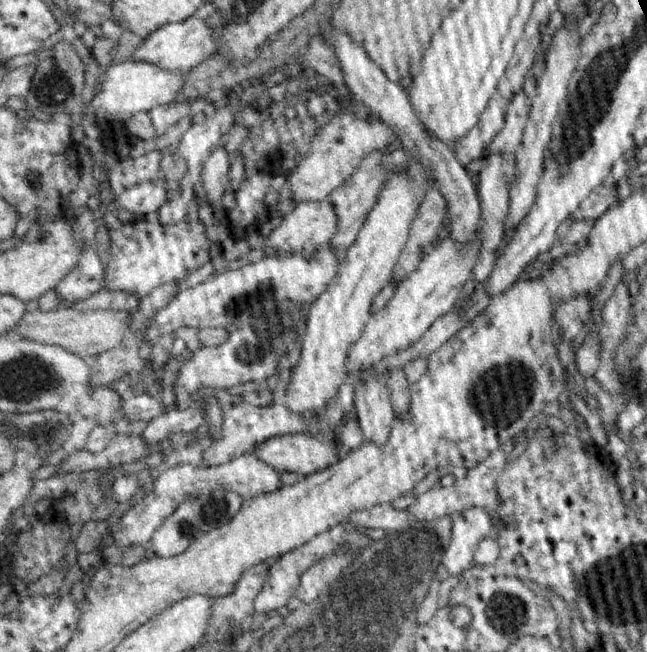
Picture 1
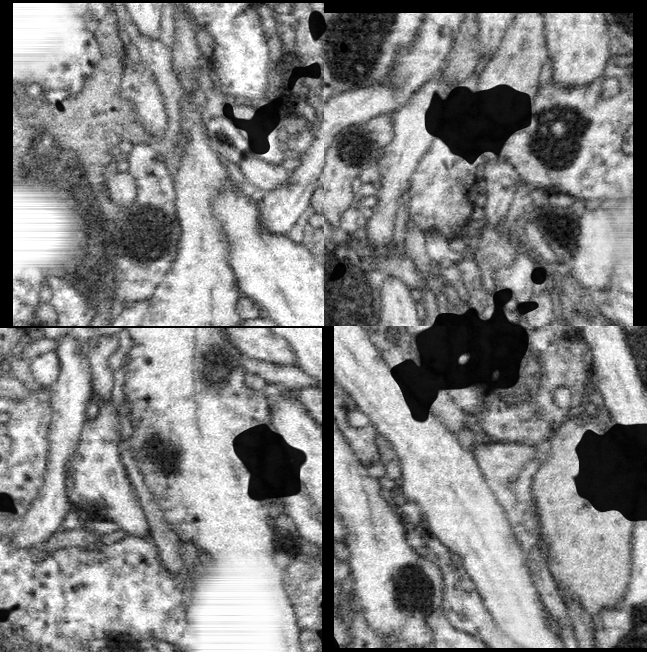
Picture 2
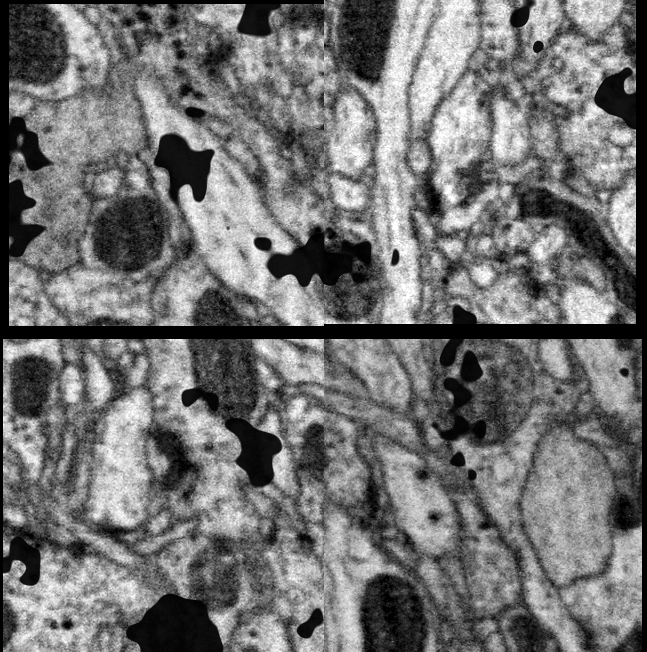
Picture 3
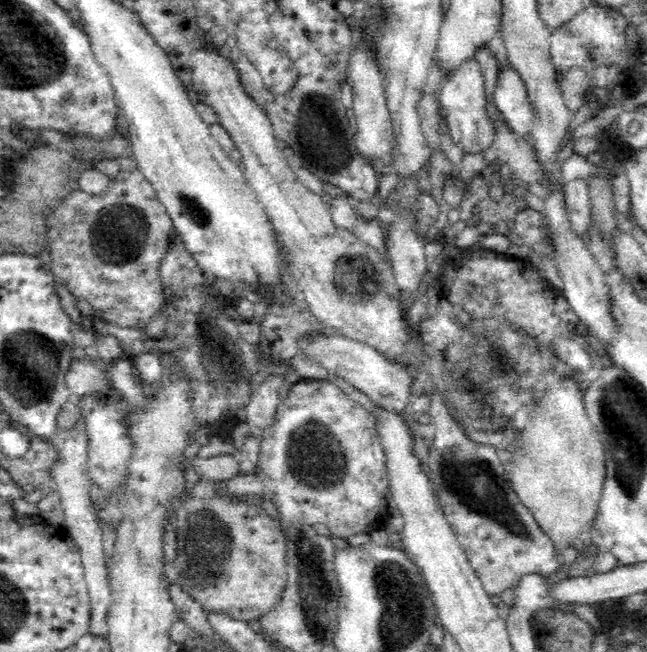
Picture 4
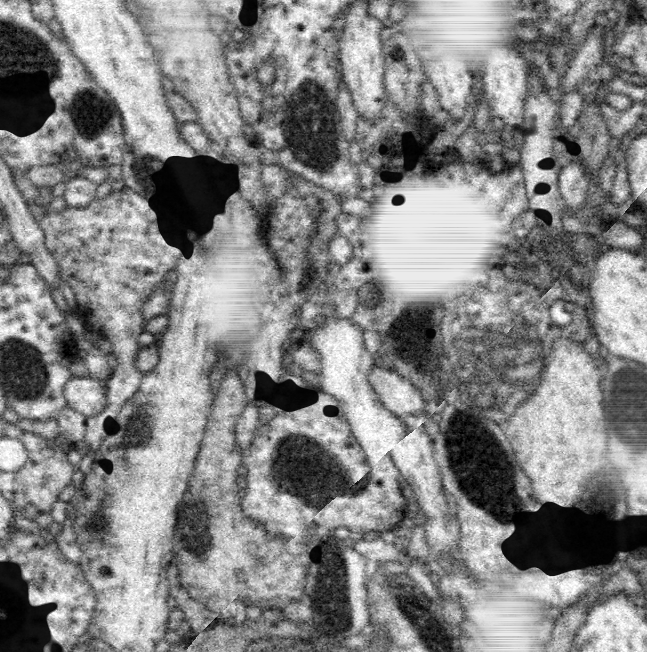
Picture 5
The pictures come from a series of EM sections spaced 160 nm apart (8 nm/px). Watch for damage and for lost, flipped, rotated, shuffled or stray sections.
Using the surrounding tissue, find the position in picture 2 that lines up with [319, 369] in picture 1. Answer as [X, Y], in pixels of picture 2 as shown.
[305, 305]

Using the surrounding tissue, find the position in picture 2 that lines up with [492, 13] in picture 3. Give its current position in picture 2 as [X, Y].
[489, 28]

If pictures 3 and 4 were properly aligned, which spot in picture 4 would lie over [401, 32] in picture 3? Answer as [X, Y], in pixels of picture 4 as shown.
[412, 34]

